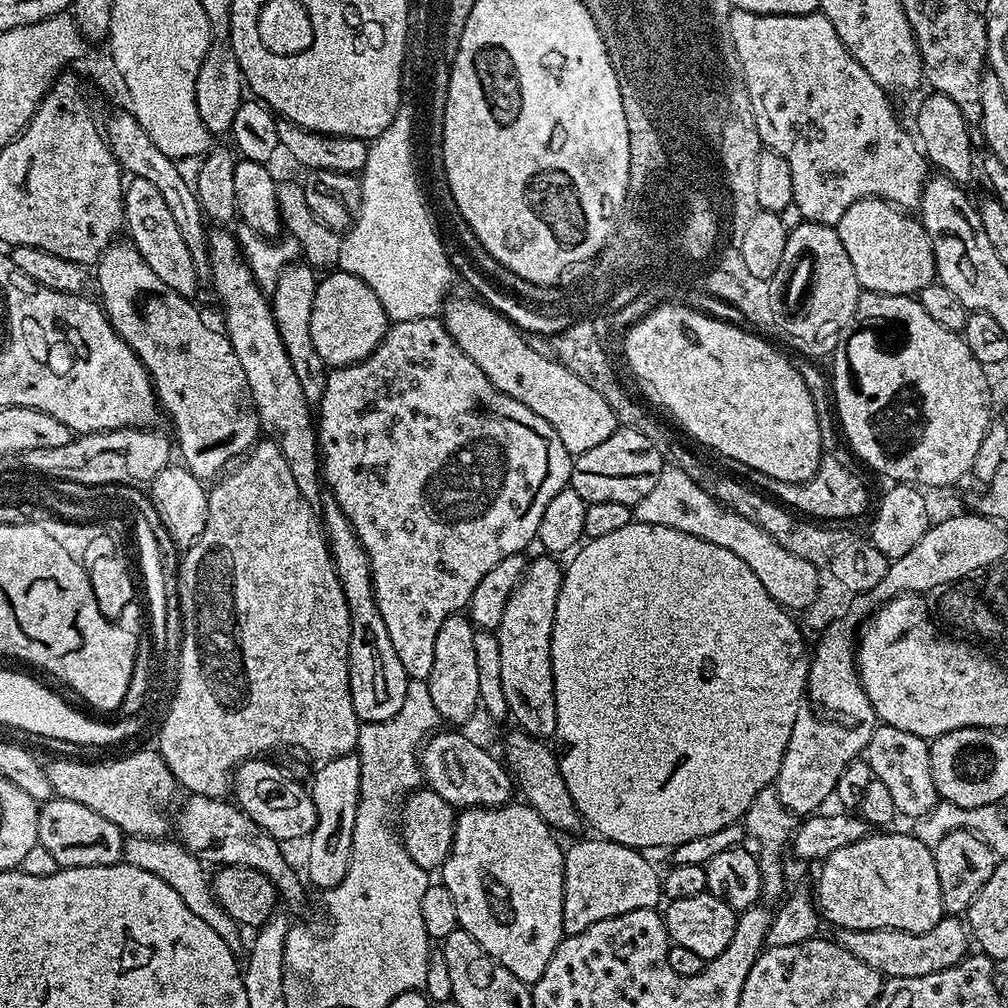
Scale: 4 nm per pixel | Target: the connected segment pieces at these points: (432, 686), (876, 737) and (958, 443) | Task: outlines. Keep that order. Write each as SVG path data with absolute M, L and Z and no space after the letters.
M457 614L442 622L442 630L438 630L438 638L434 638L434 667L428 675L430 702L438 710L441 721L452 726L464 726L468 719L480 708L478 694L478 665L474 655L474 627L467 615Z
M880 722L862 756L867 760L874 779L886 785L901 817L909 816L909 821L915 822L921 816L927 816L938 802L934 774L930 770L930 744L925 737Z
M861 291L858 298L856 312L852 315L852 324L857 328L856 337L853 340L840 338L835 341L832 356L832 374L830 372L830 392L834 397L834 411L838 417L839 427L842 429L843 439L847 447L856 451L870 467L884 476L889 476L889 481L919 486L921 489L944 488L951 489L958 480L966 477L972 471L972 463L982 438L987 434L990 423L988 407L993 407L993 400L988 389L984 365L970 354L970 346L966 346L963 335L958 332L946 330L946 326L934 322L926 310L922 310L919 299L915 295L895 296L894 294L882 294L881 292Z

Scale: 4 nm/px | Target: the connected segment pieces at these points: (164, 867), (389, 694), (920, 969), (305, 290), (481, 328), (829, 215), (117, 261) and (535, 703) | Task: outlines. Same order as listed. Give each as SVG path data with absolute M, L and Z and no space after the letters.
M128 836L124 842L122 860L123 863L130 866L138 866L138 870L146 870L146 874L154 874L154 878L162 878L162 882L166 882L166 886L170 886L170 890L174 890L174 894L178 894L178 898L182 898L182 902L186 902L186 906L196 917L202 918L202 922L206 922L206 926L210 926L210 930L214 930L214 934L223 938L226 946L230 946L234 950L239 949L240 936L236 933L238 925L224 912L213 895L209 877L204 877L203 870L205 871L205 869L196 862L180 868L180 852L182 853L181 845L172 838Z
M321 495L319 507L324 508L322 527L328 542L328 551L332 553L334 570L338 574L338 582L342 586L342 594L350 610L348 681L354 702L354 714L365 724L386 722L394 718L394 714L402 710L402 702L406 702L408 675L406 670L402 670L402 662L398 662L398 653L394 650L394 642L390 642L390 634L386 634L386 622L382 622L372 585L370 558L362 542L354 534L346 514L342 514L333 496Z
M952 914L945 915L943 920L925 932L903 932L893 928L842 928L838 932L838 942L846 950L850 950L854 958L862 958L866 966L874 966L874 970L878 970L884 978L922 978L922 974L934 974L938 970L954 966L970 952L969 929L963 919Z
M293 262L286 266L270 291L270 303L282 346L286 346L290 366L294 366L294 374L302 386L302 394L306 394L309 404L316 406L322 398L322 390L326 390L329 369L322 358L318 358L318 350L314 350L310 342L310 310L314 310L314 294L318 283L317 275L314 275L315 271L304 262Z
M453 295L444 301L442 319L450 338L478 365L478 370L490 378L490 382L502 394L530 406L538 418L546 418L554 426L554 434L562 438L562 446L573 457L581 456L586 450L594 450L601 442L606 442L614 434L618 421L614 410L598 394L598 390L586 386L578 374L566 370L559 360L542 358L524 341L524 332L507 317L500 315L480 298L471 300L468 296Z
M820 10L807 12L805 16L763 16L757 12L733 11L730 16L730 34L734 37L739 59L742 61L743 73L745 75L747 89L749 91L750 106L753 110L754 122L758 134L761 136L763 147L770 152L776 152L782 158L786 158L786 166L790 166L790 178L794 186L794 198L792 203L795 211L800 211L805 221L814 224L835 225L846 214L846 210L854 202L864 200L868 196L875 196L886 200L890 204L895 204L901 210L916 210L920 206L920 195L924 189L924 182L930 175L929 165L926 157L918 147L913 133L908 132L896 121L896 116L892 113L892 108L888 105L885 89L881 88L859 65L859 62L848 53L846 46L839 40L839 36L834 26Z
M120 238L112 243L111 246L100 255L100 259L96 261L94 271L96 271L96 284L100 287L100 296L98 295L98 300L103 307L104 313L108 316L108 320L112 324L112 328L115 330L116 335L121 336L122 339L132 347L134 354L138 354L138 358L146 366L146 370L152 378L152 390L156 393L156 398L162 409L163 415L165 417L169 416L169 418L172 419L172 428L176 431L176 440L174 436L174 444L178 449L179 459L182 461L184 467L190 470L190 474L194 474L198 479L205 482L215 481L233 461L243 457L245 453L247 453L248 449L256 443L262 432L260 419L258 418L256 407L254 406L252 395L250 394L250 386L246 382L246 374L242 370L242 362L238 362L238 354L234 354L234 346L230 346L227 335L225 335L219 327L216 327L217 329L211 328L211 326L204 321L203 314L192 305L193 301L189 299L189 297L178 294L174 290L170 290L170 286L166 286L166 282L162 282L162 278L158 278L158 274L154 274L154 270L150 270L150 266L144 261L142 254L137 250L135 244L129 242L127 239Z
M540 554L537 560L527 561L524 577L518 582L514 594L510 594L502 622L495 629L498 646L502 648L502 694L506 694L511 719L516 719L523 731L542 741L556 735L552 631L554 610L558 606L558 594L565 574L562 564L556 560L559 559Z

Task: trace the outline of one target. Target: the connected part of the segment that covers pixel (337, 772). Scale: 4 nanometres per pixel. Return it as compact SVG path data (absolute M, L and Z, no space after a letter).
M348 753L323 761L317 768L312 784L310 783L316 826L306 842L308 850L304 872L310 884L312 882L327 892L342 882L351 860L355 819L361 796L361 762L356 753Z

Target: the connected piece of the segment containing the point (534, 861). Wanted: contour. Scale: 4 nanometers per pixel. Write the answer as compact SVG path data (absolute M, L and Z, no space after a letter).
M509 802L500 808L465 808L457 815L454 826L454 838L452 839L452 849L446 858L442 869L442 882L446 890L450 890L450 895L454 897L454 906L458 909L458 922L490 954L496 959L496 963L506 966L514 978L518 978L522 983L529 986L536 984L538 978L550 966L550 958L554 954L556 947L564 939L564 927L562 926L562 902L564 901L564 848L559 844L557 833L549 828L547 822L540 817L527 802Z

